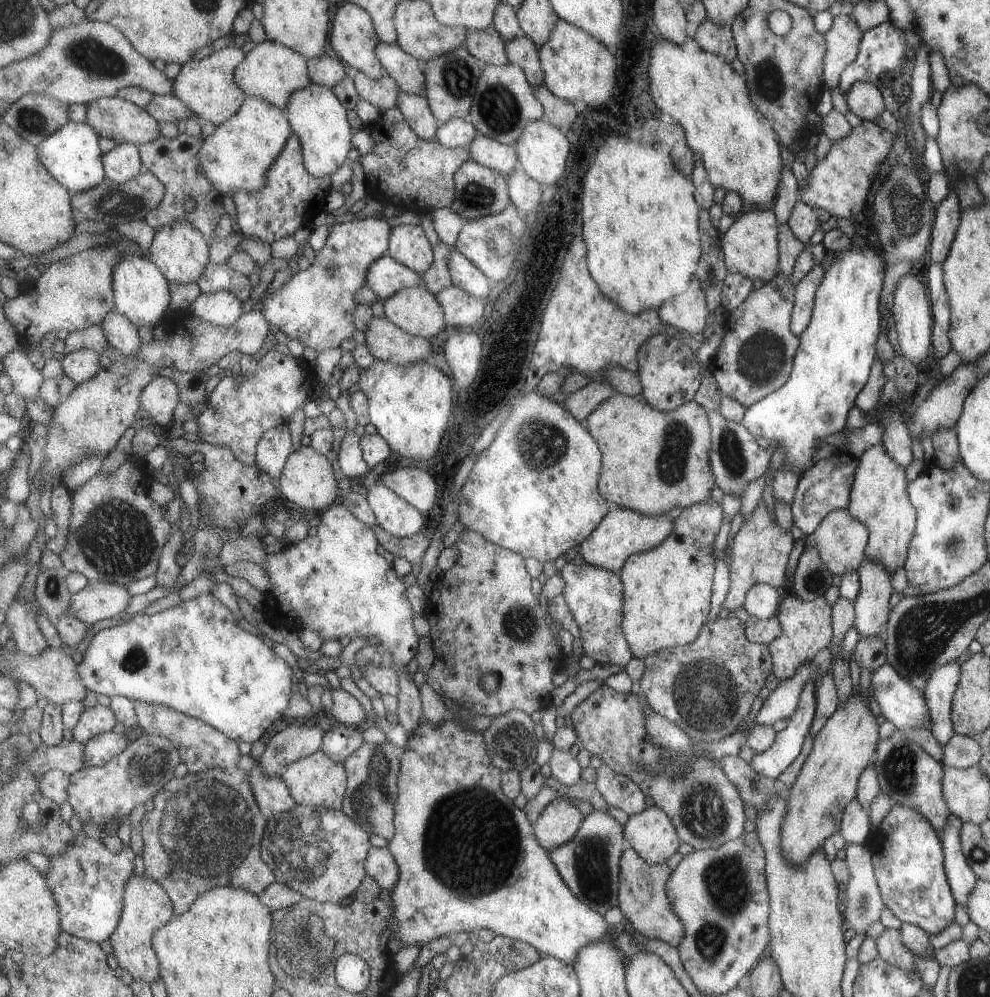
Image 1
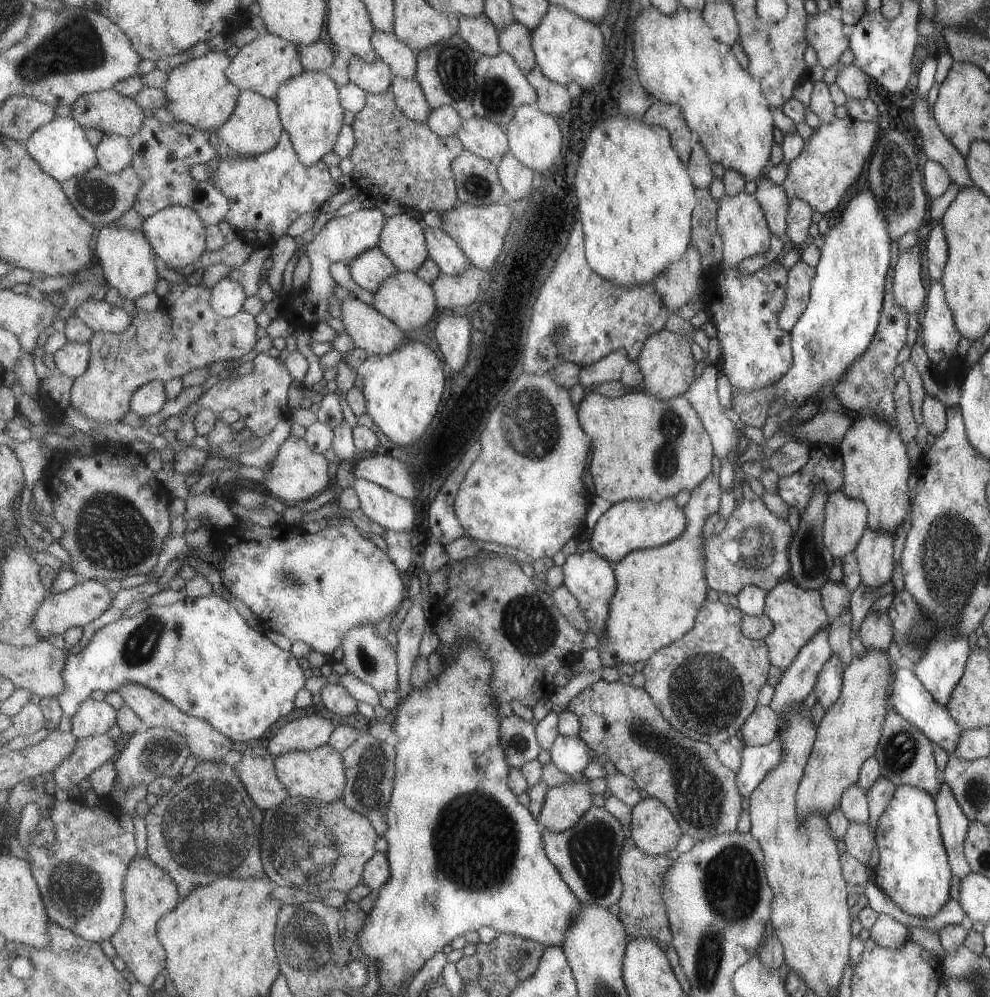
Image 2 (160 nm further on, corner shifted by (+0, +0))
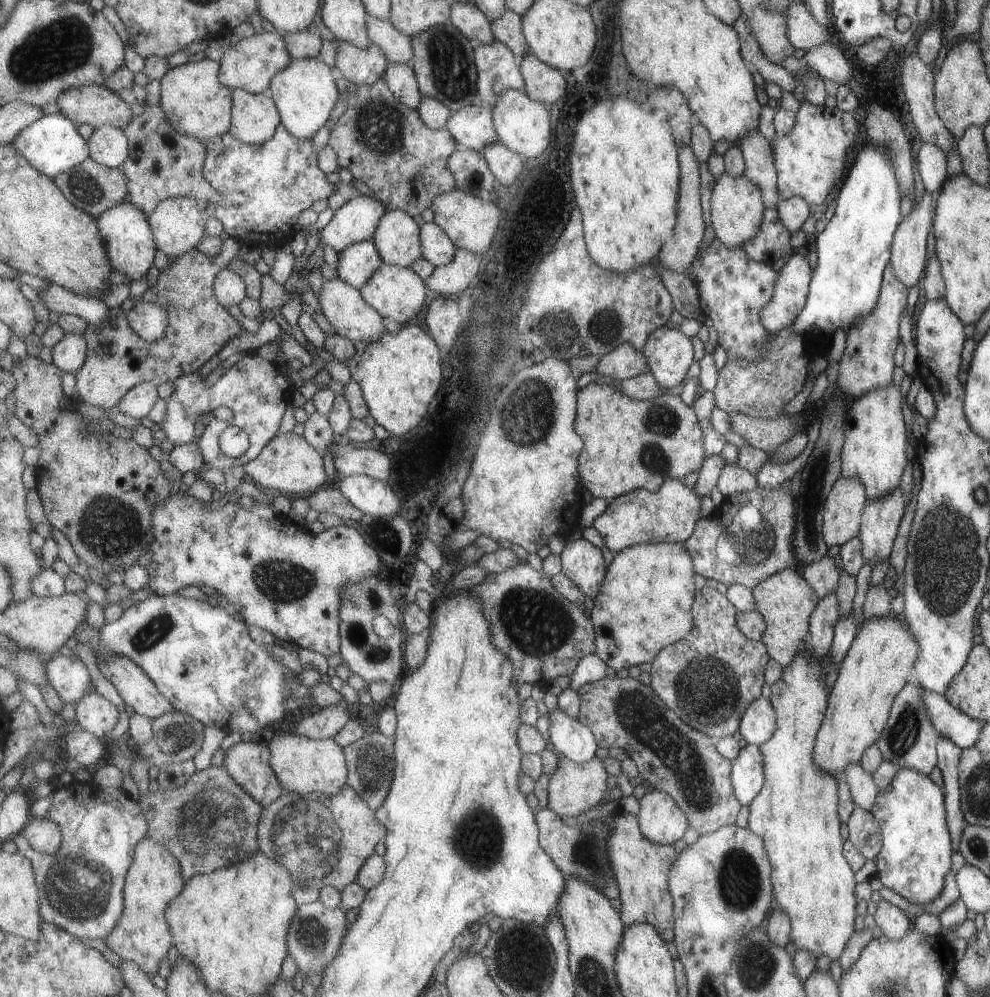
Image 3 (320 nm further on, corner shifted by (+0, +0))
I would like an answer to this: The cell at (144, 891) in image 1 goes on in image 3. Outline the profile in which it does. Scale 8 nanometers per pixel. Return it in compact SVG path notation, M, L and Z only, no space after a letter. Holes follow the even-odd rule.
M146 835L146 838L138 844L134 864L126 876L124 911L115 930L105 939L107 947L118 954L123 961L136 962L149 976L157 974L159 963L163 958L167 958L171 943L174 942L166 910L170 902L185 890L186 881L180 860L166 846Z

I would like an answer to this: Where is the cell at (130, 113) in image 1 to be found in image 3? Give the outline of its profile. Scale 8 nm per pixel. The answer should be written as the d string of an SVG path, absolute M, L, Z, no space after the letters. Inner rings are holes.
M106 84L103 85L83 85L79 88L69 89L62 92L55 102L59 112L67 115L76 125L88 124L93 130L105 125L113 125L124 128L134 119L133 110L130 104L123 100L123 97L112 91Z

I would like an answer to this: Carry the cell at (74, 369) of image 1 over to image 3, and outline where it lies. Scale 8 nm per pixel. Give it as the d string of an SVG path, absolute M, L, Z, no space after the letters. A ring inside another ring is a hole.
M65 333L63 340L53 348L53 362L64 372L76 374L88 357L85 334Z

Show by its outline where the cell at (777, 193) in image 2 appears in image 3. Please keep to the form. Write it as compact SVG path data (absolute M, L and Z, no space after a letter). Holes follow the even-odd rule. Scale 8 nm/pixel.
M747 131L737 146L744 158L742 172L753 184L758 185L765 207L775 207L779 202L776 193L776 170L770 142L758 131Z

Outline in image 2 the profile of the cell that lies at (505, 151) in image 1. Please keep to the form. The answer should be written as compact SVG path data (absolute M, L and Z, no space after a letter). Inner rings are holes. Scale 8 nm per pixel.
M470 113L457 129L455 137L471 151L487 160L499 161L509 150L506 133L496 122Z

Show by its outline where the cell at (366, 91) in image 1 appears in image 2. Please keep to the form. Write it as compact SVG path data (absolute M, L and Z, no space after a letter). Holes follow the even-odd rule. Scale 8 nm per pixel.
M353 54L348 65L349 80L364 91L374 95L383 95L394 82L394 72L390 64L379 58L372 63Z

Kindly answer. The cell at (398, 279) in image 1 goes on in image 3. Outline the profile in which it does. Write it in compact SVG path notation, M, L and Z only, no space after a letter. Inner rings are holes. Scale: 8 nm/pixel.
M373 240L352 244L338 255L338 276L358 289L365 287L385 262Z

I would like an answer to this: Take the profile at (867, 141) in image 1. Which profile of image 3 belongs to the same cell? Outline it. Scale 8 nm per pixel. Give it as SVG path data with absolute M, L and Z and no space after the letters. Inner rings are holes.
M800 103L793 128L787 134L773 135L769 141L776 170L778 200L802 198L808 205L821 204L829 194L829 188L843 172L843 148L847 148L857 132L852 113L843 112L823 104Z

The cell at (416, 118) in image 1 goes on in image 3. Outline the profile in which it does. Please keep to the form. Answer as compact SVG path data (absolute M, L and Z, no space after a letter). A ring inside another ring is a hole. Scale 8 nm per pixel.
M390 63L385 74L391 90L404 105L418 110L424 99L418 76L410 63Z

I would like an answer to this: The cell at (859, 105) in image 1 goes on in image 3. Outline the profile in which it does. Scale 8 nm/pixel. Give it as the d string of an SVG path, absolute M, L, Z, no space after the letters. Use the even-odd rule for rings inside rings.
M830 41L821 43L818 47L808 48L802 58L807 68L815 70L824 80L841 86L852 78L850 63Z

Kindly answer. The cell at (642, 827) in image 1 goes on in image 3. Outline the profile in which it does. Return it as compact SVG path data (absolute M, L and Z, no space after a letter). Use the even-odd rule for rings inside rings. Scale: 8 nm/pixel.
M652 789L639 799L638 827L652 843L672 845L689 825L685 813L666 792Z

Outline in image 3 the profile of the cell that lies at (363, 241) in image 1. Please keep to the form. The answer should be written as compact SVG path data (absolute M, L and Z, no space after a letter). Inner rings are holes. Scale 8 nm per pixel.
M358 195L348 200L334 211L332 219L323 228L322 246L331 246L341 254L352 244L373 240L387 211L377 196Z

